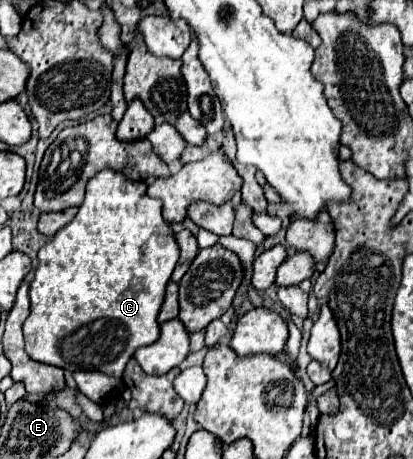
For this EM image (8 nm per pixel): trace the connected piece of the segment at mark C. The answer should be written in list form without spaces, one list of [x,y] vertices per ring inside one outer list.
[[[102,170],[100,174],[96,174],[88,186],[86,186],[86,198],[78,210],[78,214],[74,216],[74,220],[64,226],[46,246],[40,248],[38,252],[38,268],[34,272],[34,280],[30,282],[30,316],[24,322],[24,340],[26,340],[26,354],[36,360],[36,362],[44,362],[44,364],[52,364],[58,368],[66,368],[70,372],[78,370],[98,370],[102,374],[108,374],[116,380],[122,378],[122,372],[128,364],[128,360],[132,358],[132,354],[136,352],[136,348],[140,346],[150,346],[160,338],[160,324],[158,324],[158,312],[162,308],[164,302],[164,294],[166,294],[166,284],[170,282],[170,276],[174,272],[174,266],[178,262],[180,256],[180,246],[172,234],[170,224],[162,218],[162,202],[148,198],[146,196],[146,184],[144,182],[136,182],[126,178],[122,172],[116,170]]]

